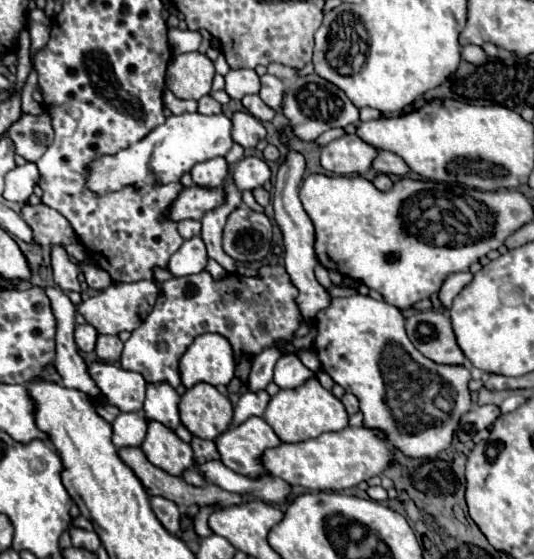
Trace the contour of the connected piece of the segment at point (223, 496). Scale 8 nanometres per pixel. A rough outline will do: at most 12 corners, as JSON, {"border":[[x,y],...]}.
{"border":[[138,447],[118,449],[148,495],[182,511],[198,503],[238,505],[240,495],[206,483],[202,489],[154,467]]}

